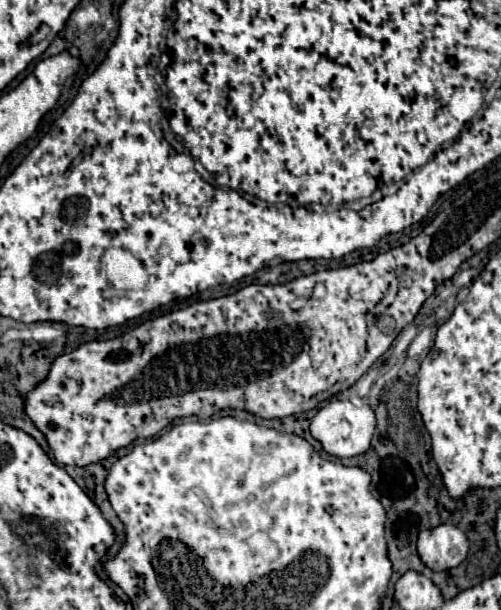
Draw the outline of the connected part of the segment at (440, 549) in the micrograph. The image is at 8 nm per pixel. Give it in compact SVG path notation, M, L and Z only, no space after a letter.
M443 523L419 533L417 555L431 571L453 569L467 559L467 553L467 535L455 525Z

